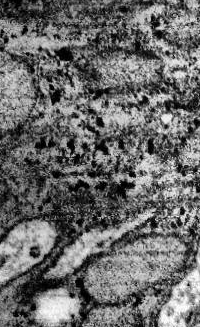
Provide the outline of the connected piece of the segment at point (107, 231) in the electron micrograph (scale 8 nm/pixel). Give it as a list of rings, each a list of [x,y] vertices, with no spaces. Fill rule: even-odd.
[[[148,205],[140,211],[136,211],[134,215],[122,219],[122,221],[114,221],[114,225],[104,225],[104,227],[92,227],[84,233],[80,233],[70,245],[64,247],[64,251],[60,253],[60,257],[54,261],[52,267],[48,267],[42,273],[42,279],[48,283],[54,281],[62,281],[66,277],[70,277],[74,271],[78,271],[90,257],[98,257],[102,253],[108,253],[108,249],[124,239],[128,233],[136,231],[138,227],[146,225],[148,221],[152,221],[158,213],[156,205]]]

